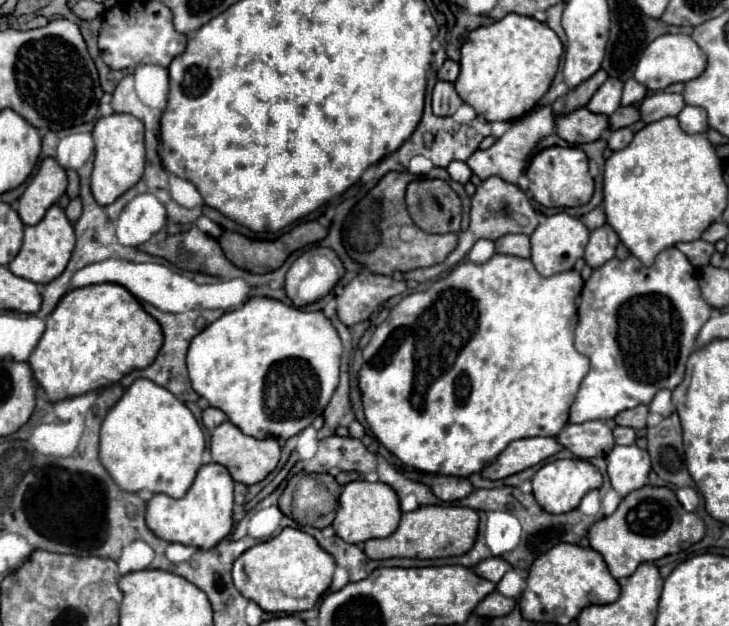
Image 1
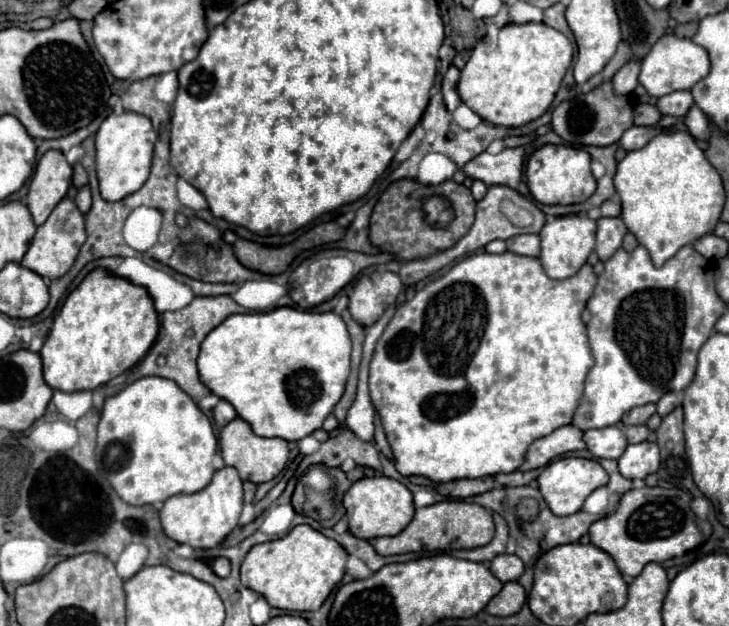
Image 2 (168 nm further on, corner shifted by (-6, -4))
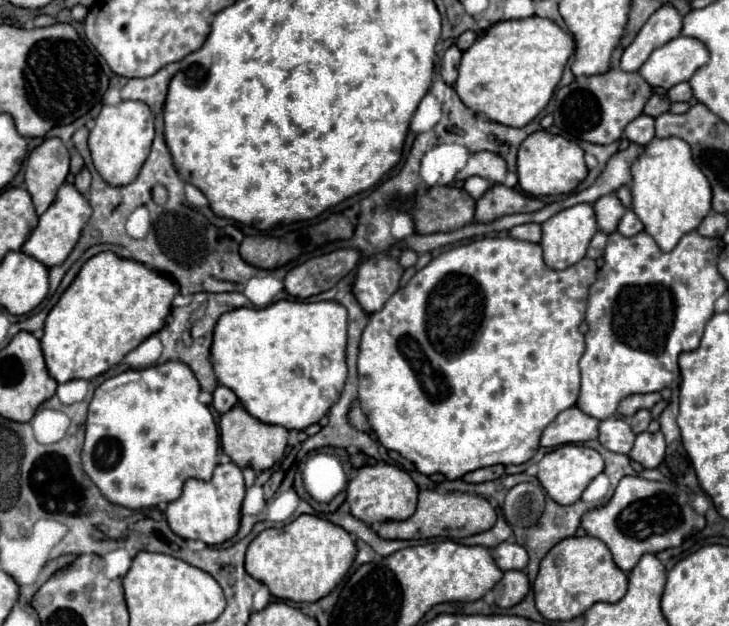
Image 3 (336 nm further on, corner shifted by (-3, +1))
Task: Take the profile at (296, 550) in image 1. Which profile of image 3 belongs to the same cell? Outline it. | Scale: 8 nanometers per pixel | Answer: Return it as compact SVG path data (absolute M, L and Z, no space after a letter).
M303 514L283 528L263 530L247 548L245 570L255 580L263 582L275 598L293 602L317 602L327 596L349 572L357 554L351 534L339 526Z

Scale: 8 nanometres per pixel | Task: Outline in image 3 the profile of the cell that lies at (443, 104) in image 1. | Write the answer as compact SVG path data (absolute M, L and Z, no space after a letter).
M451 46L445 52L443 64L441 64L441 76L443 76L447 86L453 86L455 80L457 80L457 66L459 66L459 62L461 62L461 50L457 46Z

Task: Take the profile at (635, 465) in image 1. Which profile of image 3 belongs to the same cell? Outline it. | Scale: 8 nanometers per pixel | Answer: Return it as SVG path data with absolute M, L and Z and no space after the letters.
M641 432L635 438L631 452L627 454L631 460L643 464L645 468L657 468L665 456L665 438L661 432Z

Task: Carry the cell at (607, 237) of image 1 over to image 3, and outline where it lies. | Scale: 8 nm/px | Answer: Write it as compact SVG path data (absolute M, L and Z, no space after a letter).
M607 194L607 196L601 196L597 202L595 202L595 216L597 216L597 224L599 224L599 230L603 234L613 234L619 226L619 220L623 218L625 214L625 208L621 206L619 198L615 194Z

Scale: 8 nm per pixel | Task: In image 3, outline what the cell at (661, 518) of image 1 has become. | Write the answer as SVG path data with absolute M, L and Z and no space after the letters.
M625 476L615 488L613 498L581 518L583 530L607 544L615 564L623 572L631 572L643 554L657 554L683 544L685 536L695 526L695 510L689 506L689 496L677 484L653 482L641 476Z

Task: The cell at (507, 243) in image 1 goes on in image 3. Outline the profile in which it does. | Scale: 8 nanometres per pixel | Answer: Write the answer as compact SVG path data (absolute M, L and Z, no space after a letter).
M521 224L509 230L509 236L515 240L525 240L525 242L533 242L539 244L541 240L541 226L539 224Z

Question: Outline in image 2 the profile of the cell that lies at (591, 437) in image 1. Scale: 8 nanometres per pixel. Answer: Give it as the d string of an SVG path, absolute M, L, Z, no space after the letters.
M616 425L590 429L584 433L584 441L588 445L588 451L598 459L618 459L628 447L626 435Z

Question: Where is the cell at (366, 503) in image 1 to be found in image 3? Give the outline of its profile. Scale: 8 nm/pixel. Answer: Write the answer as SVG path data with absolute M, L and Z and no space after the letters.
M381 462L357 470L357 474L347 484L347 504L351 508L351 514L369 526L387 520L407 520L415 512L417 492L417 484L407 472Z

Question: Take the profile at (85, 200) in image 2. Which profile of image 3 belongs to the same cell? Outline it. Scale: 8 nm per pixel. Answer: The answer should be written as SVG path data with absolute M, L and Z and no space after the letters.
M83 168L83 170L75 176L75 188L77 188L81 194L85 194L85 192L89 190L89 184L91 184L91 174L89 174L87 168Z

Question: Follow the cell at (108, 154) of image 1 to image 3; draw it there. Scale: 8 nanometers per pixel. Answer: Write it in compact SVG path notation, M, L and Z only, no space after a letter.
M125 100L117 106L103 106L89 134L89 150L95 170L109 186L131 184L145 164L153 142L153 114L145 102Z

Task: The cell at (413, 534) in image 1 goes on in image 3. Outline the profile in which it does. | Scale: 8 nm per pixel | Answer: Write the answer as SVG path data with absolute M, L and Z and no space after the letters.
M421 490L415 514L401 522L383 522L377 534L385 540L429 540L429 538L461 540L493 528L495 518L497 514L493 506L481 496L459 496L453 492L439 494L435 490Z

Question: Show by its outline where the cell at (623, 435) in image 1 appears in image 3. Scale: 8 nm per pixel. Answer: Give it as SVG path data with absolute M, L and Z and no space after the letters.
M639 410L635 416L625 418L625 420L627 420L627 424L631 426L631 430L633 430L635 434L641 434L641 432L647 430L647 426L649 426L649 422L651 422L651 414L649 414L649 410Z

